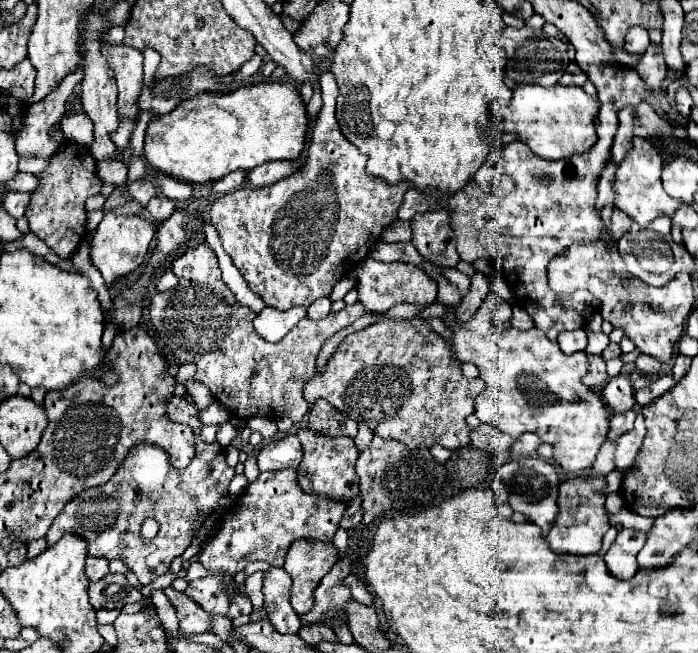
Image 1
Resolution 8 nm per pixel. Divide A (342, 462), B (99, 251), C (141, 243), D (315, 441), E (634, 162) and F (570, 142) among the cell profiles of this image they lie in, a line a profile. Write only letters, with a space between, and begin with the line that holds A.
A D
B C
E
F

